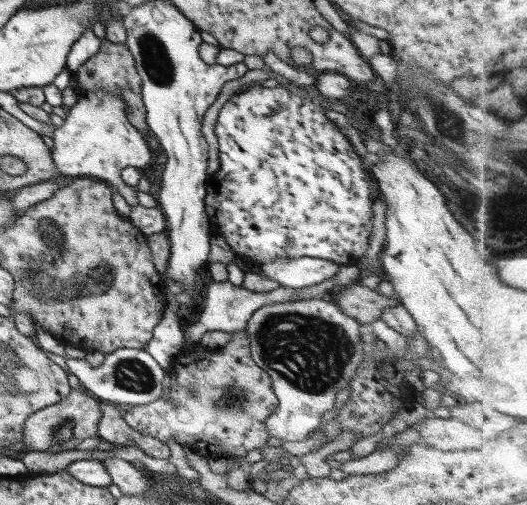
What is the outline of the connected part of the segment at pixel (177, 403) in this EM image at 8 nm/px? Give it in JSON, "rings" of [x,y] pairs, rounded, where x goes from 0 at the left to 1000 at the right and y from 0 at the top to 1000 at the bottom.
{"rings":[[[467,653],[457,657],[448,655],[440,661],[440,671],[423,687],[416,691],[391,691],[383,689],[380,681],[372,681],[366,689],[343,691],[343,701],[338,713],[332,713],[324,721],[326,739],[323,749],[321,766],[321,790],[313,790],[304,784],[294,796],[285,796],[275,802],[252,804],[247,812],[241,812],[235,820],[235,830],[241,840],[269,855],[273,861],[283,861],[285,865],[300,867],[306,875],[317,875],[323,867],[330,867],[340,879],[349,879],[364,885],[366,891],[376,891],[389,907],[400,909],[419,909],[419,907],[442,907],[459,905],[484,891],[484,887],[499,887],[507,883],[507,869],[512,865],[509,857],[505,832],[528,810],[528,788],[516,770],[516,749],[497,731],[484,721],[484,715],[474,709],[474,677]]]}

